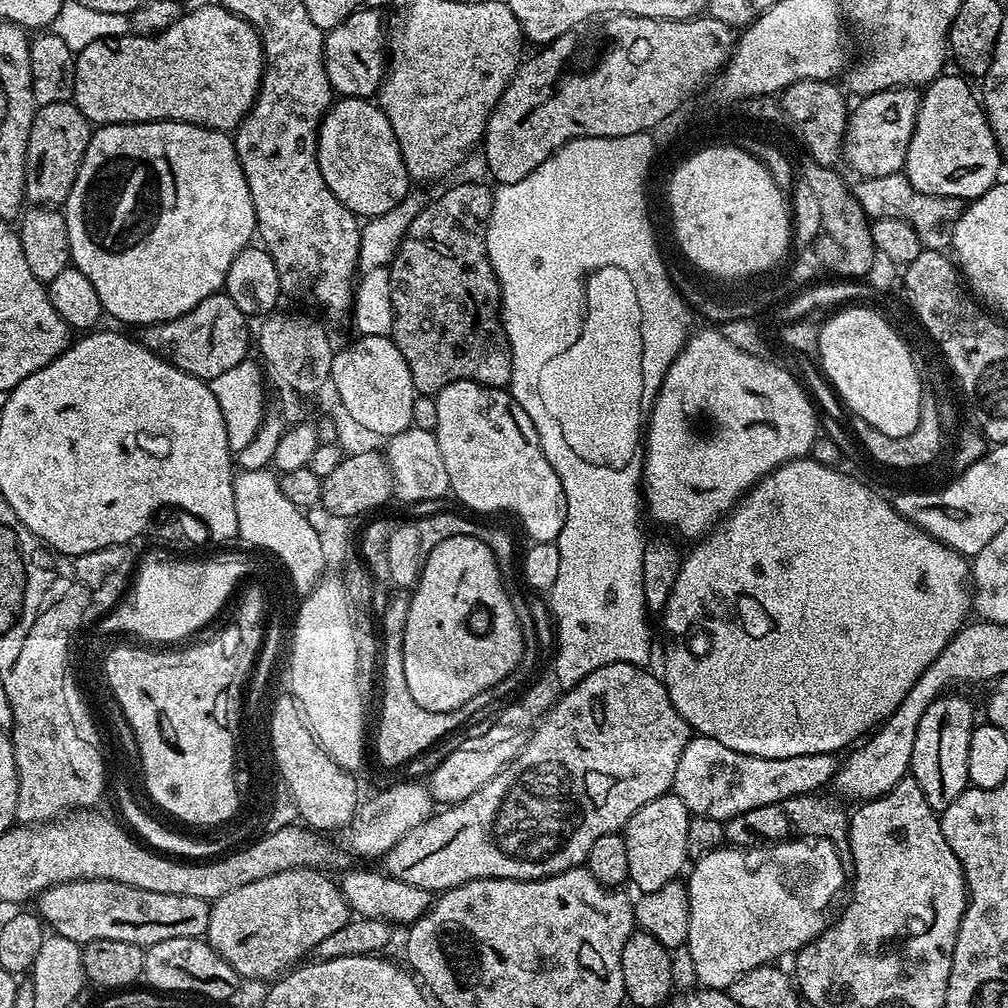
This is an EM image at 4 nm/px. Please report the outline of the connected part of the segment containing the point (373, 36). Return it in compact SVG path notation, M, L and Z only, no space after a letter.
M364 6L350 13L338 26L327 29L324 65L333 93L365 98L375 97L379 93L386 75L386 28L384 32L380 16L377 9Z

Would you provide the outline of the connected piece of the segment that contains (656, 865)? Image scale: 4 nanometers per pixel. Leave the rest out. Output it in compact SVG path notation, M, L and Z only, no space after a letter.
M673 794L654 798L654 802L646 802L646 806L642 806L642 810L638 810L634 818L630 818L622 835L626 842L628 880L636 883L637 893L662 890L662 886L681 875L680 871L685 871L690 860L686 850L686 826L689 819L688 808L680 797Z

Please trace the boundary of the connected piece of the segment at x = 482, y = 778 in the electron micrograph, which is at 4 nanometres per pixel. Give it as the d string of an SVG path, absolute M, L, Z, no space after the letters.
M493 723L484 733L474 734L463 740L449 756L444 757L440 765L433 770L430 777L430 791L433 801L440 806L461 804L474 790L482 790L514 757L523 750L525 737L513 734L510 729Z

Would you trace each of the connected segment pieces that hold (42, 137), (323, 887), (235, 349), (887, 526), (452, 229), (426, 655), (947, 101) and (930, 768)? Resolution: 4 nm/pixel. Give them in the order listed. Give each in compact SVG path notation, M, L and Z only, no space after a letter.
M72 102L41 104L28 125L29 140L26 150L26 186L24 195L32 206L60 206L74 186L86 146L94 128Z
M291 868L270 874L270 878L258 878L258 882L246 882L246 886L238 886L222 894L222 898L211 901L210 922L206 933L209 946L245 981L275 981L297 967L307 957L304 956L307 952L308 955L315 953L322 938L335 934L348 924L348 904L340 893L339 883L328 876L331 875L319 868Z
M223 291L210 298L202 298L194 310L182 314L165 324L149 324L143 329L142 343L163 360L186 370L186 374L199 380L211 382L218 374L234 370L234 366L245 363L248 357L249 317L234 306L234 302Z
M811 458L792 460L776 468L743 493L736 507L707 536L695 541L689 547L692 549L681 559L674 590L670 590L670 598L662 613L664 628L672 635L664 652L662 679L668 688L670 702L674 702L674 710L682 714L693 733L758 758L798 758L802 754L843 753L883 724L890 713L898 710L902 698L910 694L910 686L918 682L930 662L942 654L950 638L969 619L974 604L974 596L970 591L969 561L950 546L923 532L917 524L909 522L895 503L888 501L887 504L874 489L867 488L862 481L840 470L839 467L820 464Z
M456 184L446 189L437 200L421 207L387 265L392 303L390 337L402 352L421 396L435 396L458 380L474 380L491 387L511 383L512 351L500 320L500 285L486 246L493 195L493 189L484 184Z
M455 536L454 538L448 538L444 542L439 542L438 546L431 550L429 557L426 558L419 579L411 589L411 596L412 601L406 617L404 640L405 674L406 686L410 690L410 698L414 698L414 702L418 702L418 706L422 706L431 712L453 712L461 708L466 702L470 702L470 698L482 694L488 688L494 687L498 682L508 680L511 677L511 672L516 667L518 669L521 667L525 657L524 635L518 626L518 618L514 614L514 606L510 606L510 598L504 589L504 579L500 577L494 554L490 550L490 546L486 546L486 542L482 542L478 538L470 538L469 536Z
M948 75L937 76L923 89L902 171L914 190L922 190L922 194L953 196L971 202L1001 179L1002 157L981 97L972 93L963 75Z
M941 694L926 706L926 714L922 714L918 722L918 734L914 734L910 769L918 786L922 786L922 794L926 794L926 802L938 814L969 787L966 754L970 752L970 734L974 727L972 704L964 696L948 695L952 694Z

